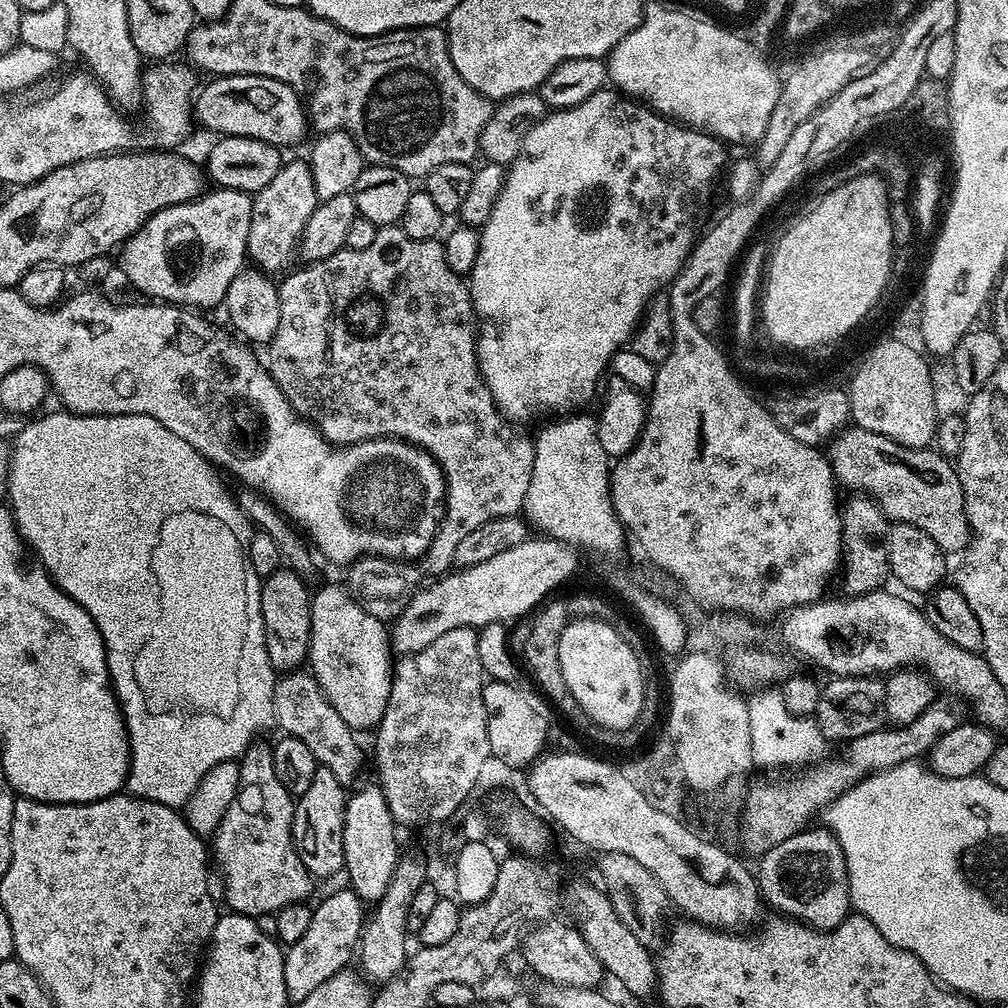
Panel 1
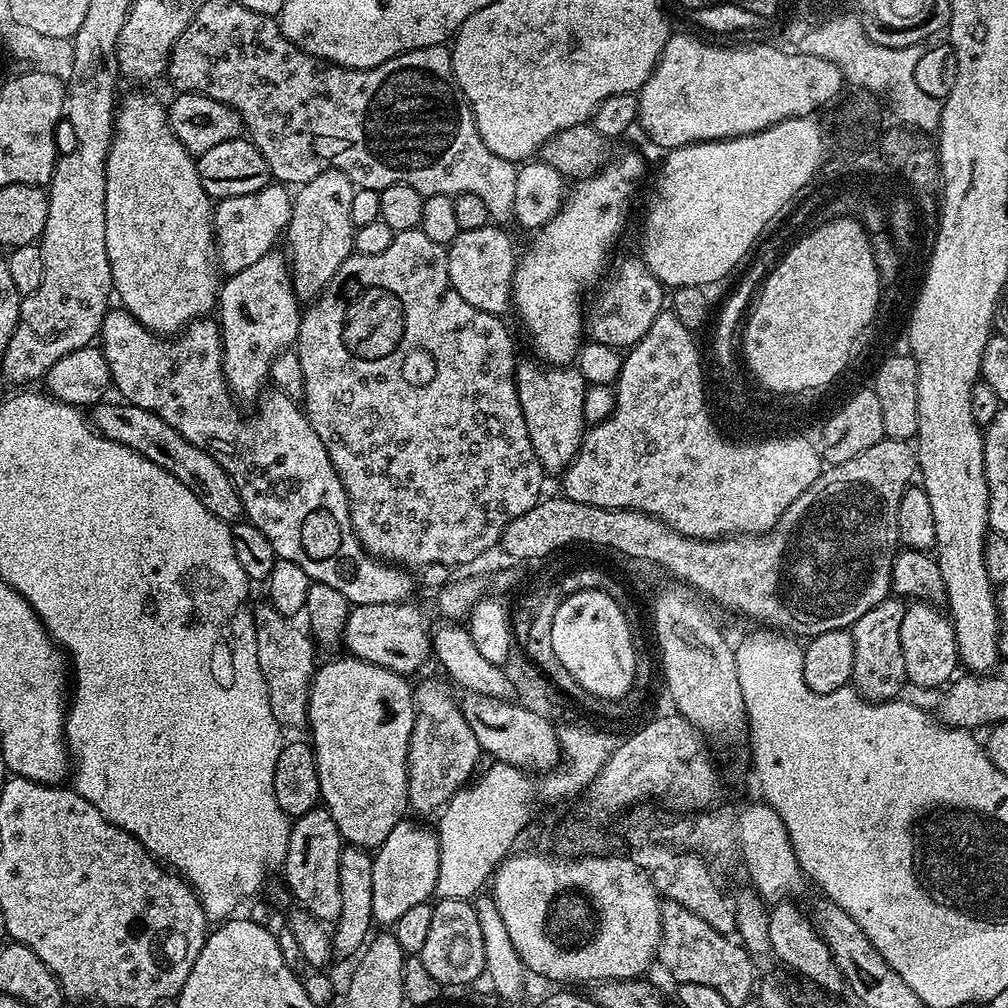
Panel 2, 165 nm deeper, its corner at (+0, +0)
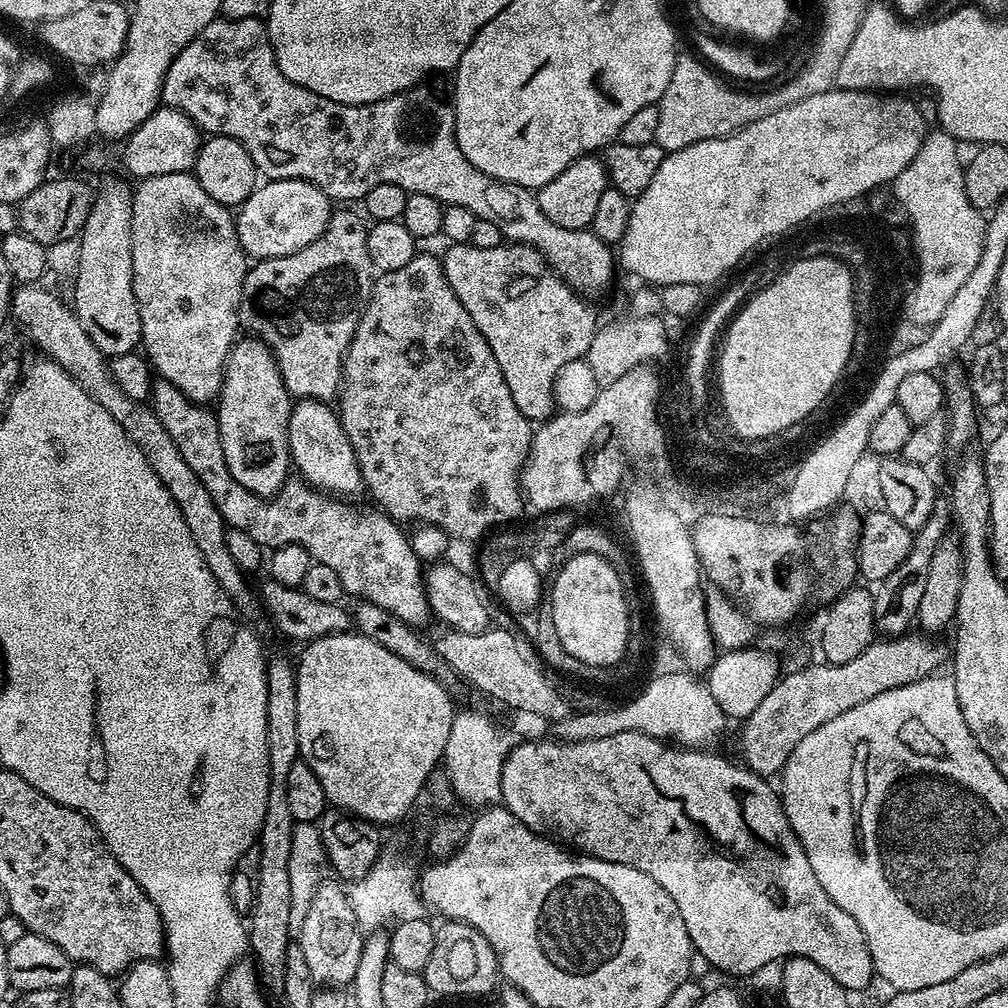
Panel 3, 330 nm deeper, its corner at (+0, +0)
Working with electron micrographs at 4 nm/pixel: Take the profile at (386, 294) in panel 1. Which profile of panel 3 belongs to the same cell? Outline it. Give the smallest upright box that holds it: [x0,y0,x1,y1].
[338,254,533,542]

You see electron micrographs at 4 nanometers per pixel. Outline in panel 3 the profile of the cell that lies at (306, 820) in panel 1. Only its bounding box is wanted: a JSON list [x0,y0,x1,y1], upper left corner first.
[298,882,365,990]

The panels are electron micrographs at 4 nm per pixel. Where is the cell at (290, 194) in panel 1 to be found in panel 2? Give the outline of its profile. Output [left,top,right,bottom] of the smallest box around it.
[218,250,302,401]

